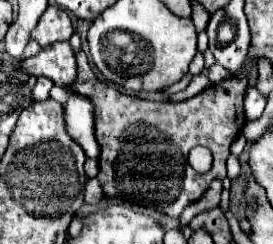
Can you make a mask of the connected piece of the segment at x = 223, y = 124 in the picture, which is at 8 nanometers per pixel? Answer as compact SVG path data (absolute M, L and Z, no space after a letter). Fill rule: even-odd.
M82 50L76 54L76 66L78 66L76 80L68 86L68 90L88 98L94 104L96 140L100 144L98 180L100 180L106 196L122 198L140 210L162 212L162 214L168 214L172 218L178 218L190 202L198 200L208 190L208 186L214 178L224 178L226 160L230 156L230 144L234 142L234 138L242 132L242 128L246 124L242 100L244 100L244 92L248 88L248 82L244 76L242 78L230 76L218 84L212 84L210 88L206 88L198 96L184 100L184 102L152 102L152 100L126 96L126 94L118 92L114 86L108 86L102 80L98 80L98 76L92 72L88 58ZM194 146L206 146L214 156L212 168L206 174L198 174L188 164L188 152Z

